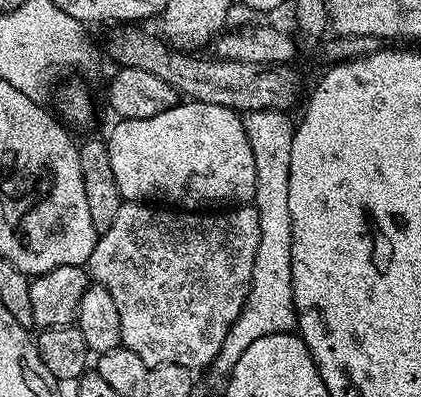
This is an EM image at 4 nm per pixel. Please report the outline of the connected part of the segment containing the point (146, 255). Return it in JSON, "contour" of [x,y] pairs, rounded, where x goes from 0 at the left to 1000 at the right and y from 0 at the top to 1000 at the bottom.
{"contour":[[[306,506],[292,514],[287,531],[278,531],[278,552],[268,552],[268,572],[259,572],[259,582],[233,589],[226,620],[221,622],[221,642],[211,650],[204,675],[211,680],[211,698],[219,710],[240,723],[249,723],[249,733],[259,733],[259,743],[268,743],[268,763],[278,773],[278,793],[287,793],[287,854],[292,872],[306,884],[325,884],[325,897],[335,902],[335,914],[344,914],[356,932],[382,924],[385,919],[418,919],[420,924],[439,924],[456,935],[470,929],[489,932],[501,912],[511,907],[513,894],[525,884],[525,864],[534,864],[534,844],[544,844],[544,824],[553,824],[553,814],[572,793],[572,783],[582,773],[582,753],[591,743],[591,723],[601,703],[601,652],[610,652],[610,612],[620,612],[620,564],[613,552],[613,534],[606,529],[603,514],[589,511],[565,521],[542,524],[537,531],[418,531],[406,521],[387,521],[397,526],[366,526],[366,514],[333,511],[328,506]]]}

